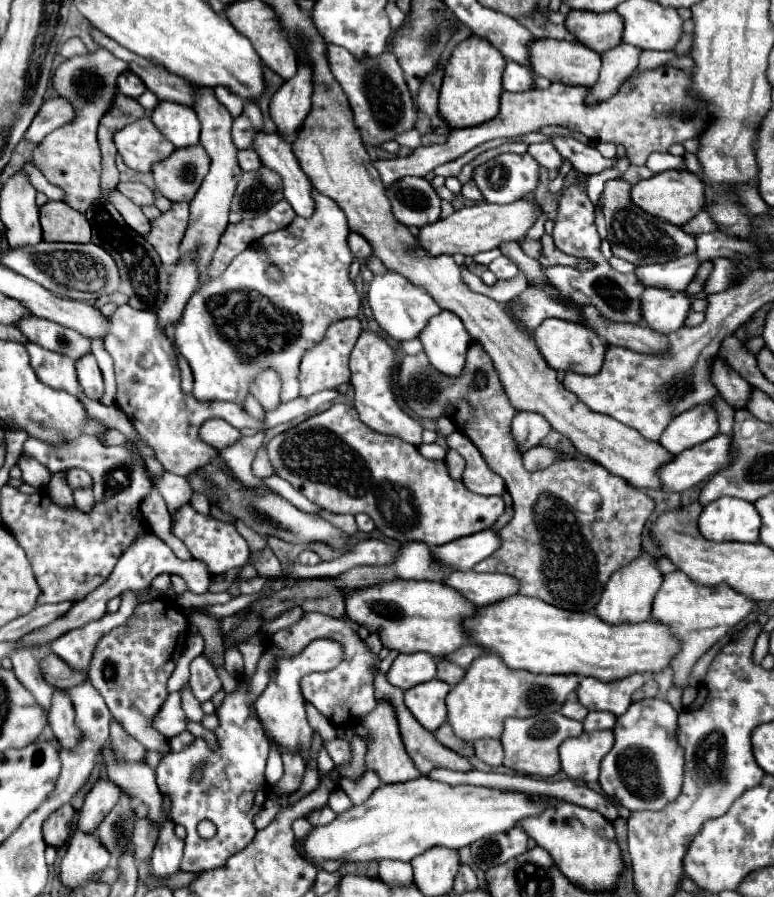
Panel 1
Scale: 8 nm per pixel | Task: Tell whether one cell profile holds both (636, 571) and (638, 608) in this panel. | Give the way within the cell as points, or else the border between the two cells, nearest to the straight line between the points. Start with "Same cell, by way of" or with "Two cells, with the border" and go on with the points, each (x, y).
Same cell, by way of (628, 590)

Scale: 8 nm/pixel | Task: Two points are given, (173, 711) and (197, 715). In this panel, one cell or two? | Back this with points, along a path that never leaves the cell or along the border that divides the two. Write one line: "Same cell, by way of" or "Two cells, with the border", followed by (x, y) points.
Two cells, with the border (182, 691), (182, 705), (185, 709), (185, 714), (187, 715), (188, 720)

